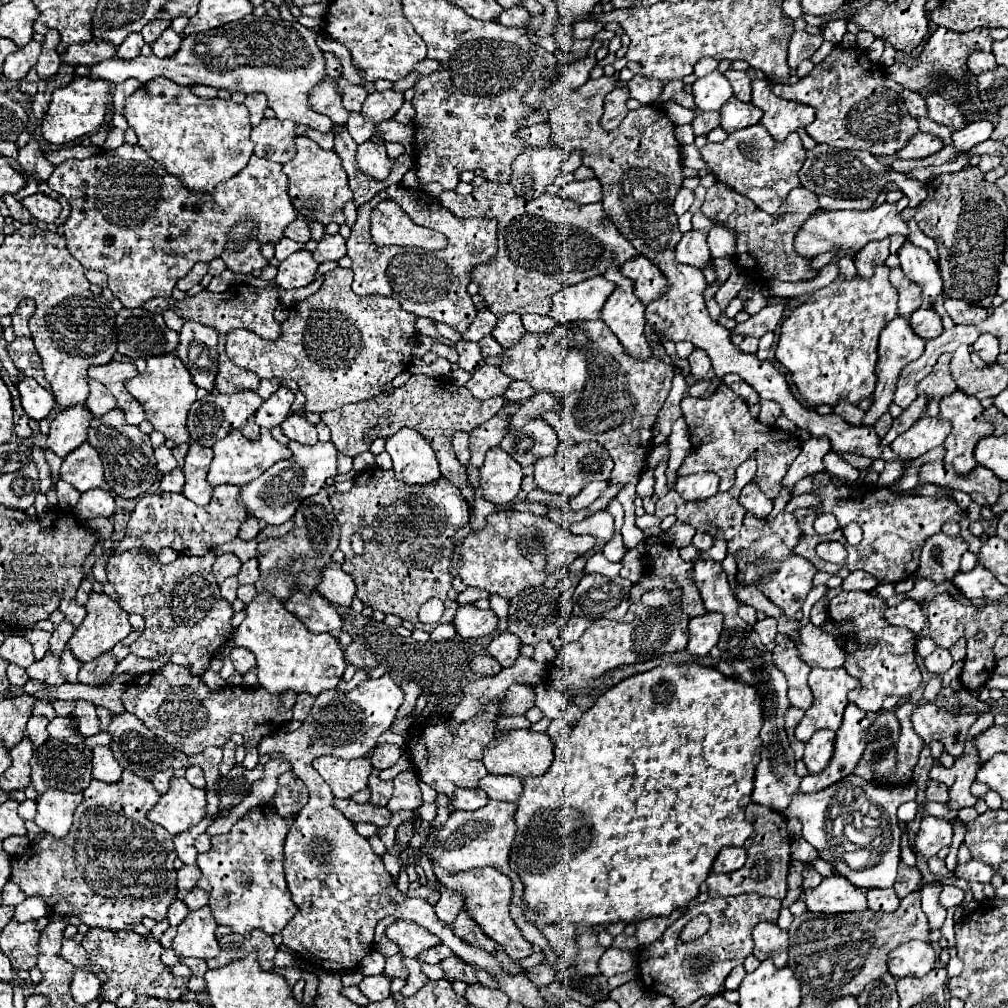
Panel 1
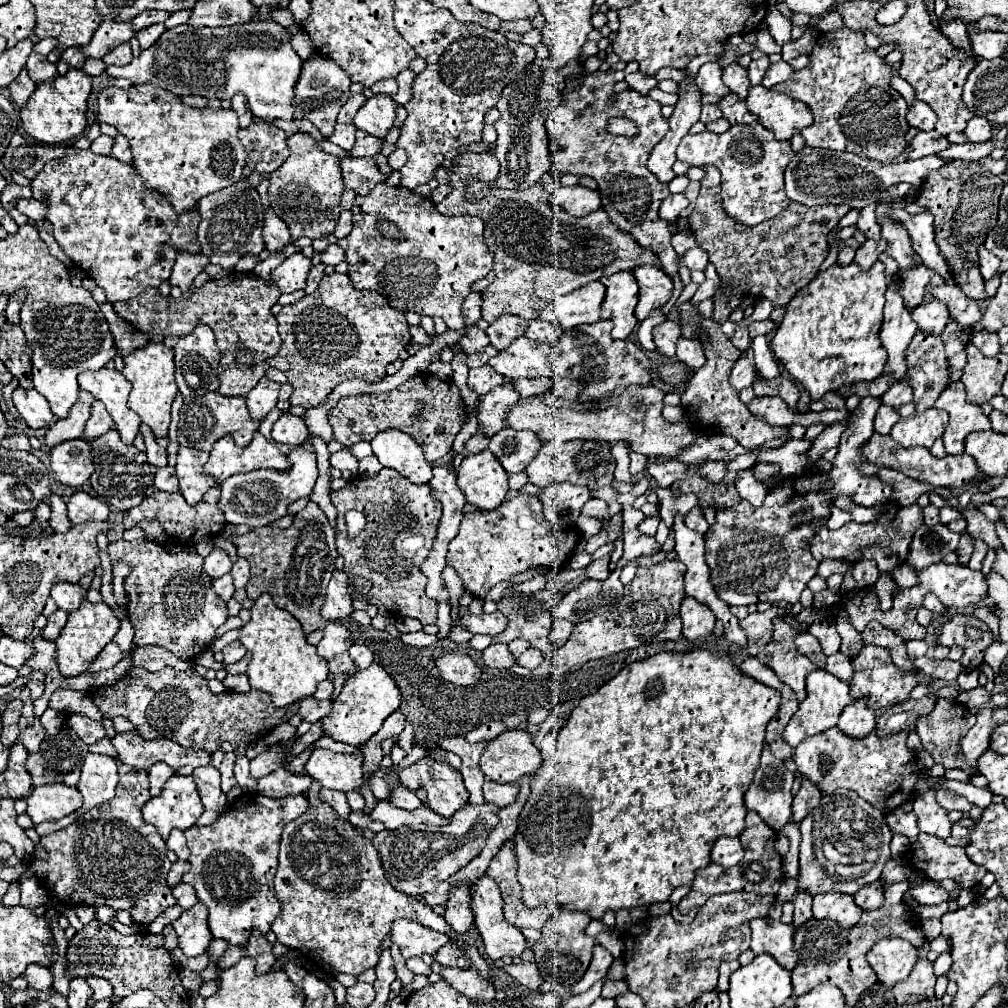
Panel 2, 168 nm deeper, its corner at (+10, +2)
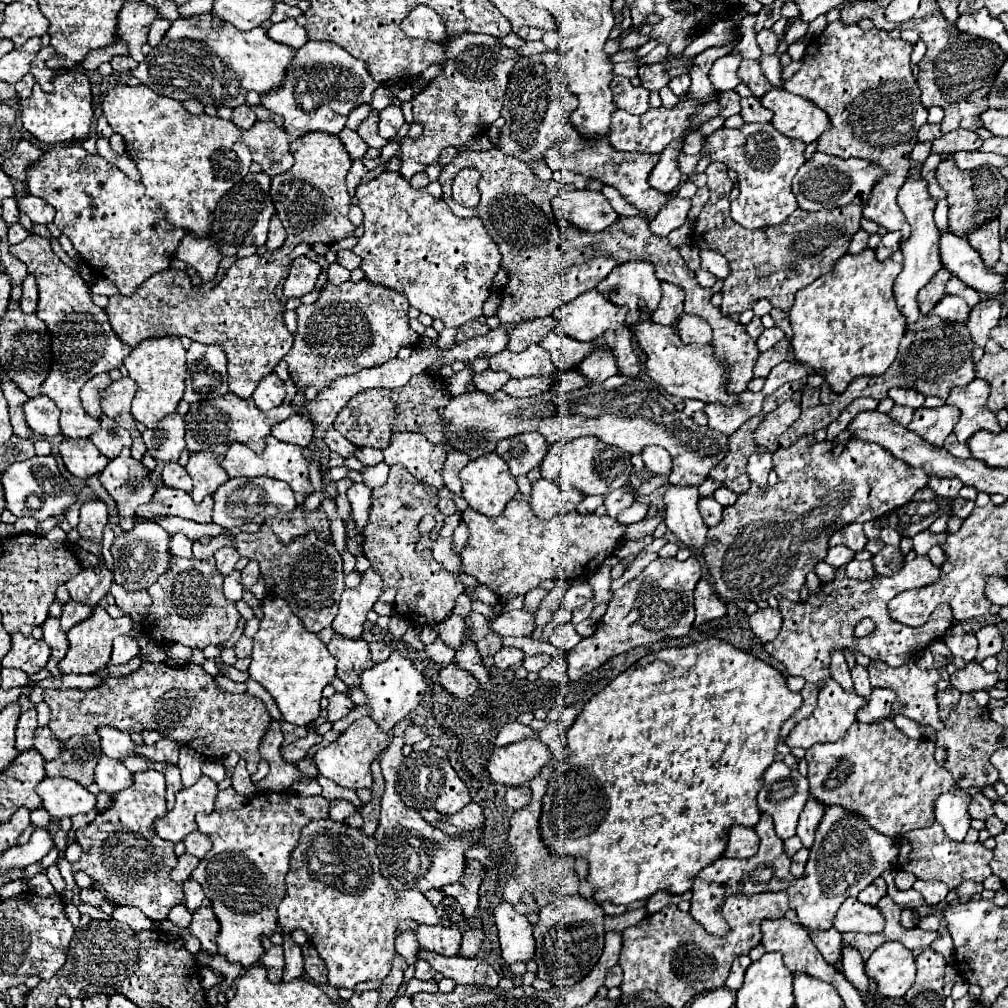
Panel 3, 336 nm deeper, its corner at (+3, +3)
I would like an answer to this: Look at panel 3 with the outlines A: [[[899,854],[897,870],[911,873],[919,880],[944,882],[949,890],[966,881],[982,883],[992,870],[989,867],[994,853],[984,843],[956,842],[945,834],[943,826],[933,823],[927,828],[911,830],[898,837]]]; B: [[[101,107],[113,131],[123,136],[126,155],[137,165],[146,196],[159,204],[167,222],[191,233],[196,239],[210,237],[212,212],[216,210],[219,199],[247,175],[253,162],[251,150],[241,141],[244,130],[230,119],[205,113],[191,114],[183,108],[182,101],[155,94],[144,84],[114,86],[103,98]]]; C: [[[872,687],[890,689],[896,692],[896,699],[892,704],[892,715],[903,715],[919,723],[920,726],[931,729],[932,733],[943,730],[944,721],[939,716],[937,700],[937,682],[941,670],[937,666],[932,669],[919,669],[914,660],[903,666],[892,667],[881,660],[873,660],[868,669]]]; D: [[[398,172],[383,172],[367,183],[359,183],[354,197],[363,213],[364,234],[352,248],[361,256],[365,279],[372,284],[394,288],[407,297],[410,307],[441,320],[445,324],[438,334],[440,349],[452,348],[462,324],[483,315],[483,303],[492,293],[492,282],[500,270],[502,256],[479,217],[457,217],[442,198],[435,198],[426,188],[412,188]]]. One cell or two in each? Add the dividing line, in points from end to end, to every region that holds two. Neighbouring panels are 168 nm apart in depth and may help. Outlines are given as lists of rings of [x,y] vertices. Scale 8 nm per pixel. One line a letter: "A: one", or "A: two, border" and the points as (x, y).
A: one
B: one
C: one
D: one

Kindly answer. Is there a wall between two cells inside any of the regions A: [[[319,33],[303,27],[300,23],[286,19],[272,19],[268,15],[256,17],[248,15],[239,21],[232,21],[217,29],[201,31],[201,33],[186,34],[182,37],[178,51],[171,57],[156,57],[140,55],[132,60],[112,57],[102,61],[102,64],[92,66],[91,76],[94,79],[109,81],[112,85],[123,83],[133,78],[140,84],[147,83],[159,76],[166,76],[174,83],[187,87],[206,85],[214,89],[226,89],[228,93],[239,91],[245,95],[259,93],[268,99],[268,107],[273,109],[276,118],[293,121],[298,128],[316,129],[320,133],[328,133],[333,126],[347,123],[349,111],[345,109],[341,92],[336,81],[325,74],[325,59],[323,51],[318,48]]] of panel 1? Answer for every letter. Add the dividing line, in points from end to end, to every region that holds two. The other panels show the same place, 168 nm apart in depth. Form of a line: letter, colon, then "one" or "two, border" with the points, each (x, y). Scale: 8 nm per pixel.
A: two, border (326, 76), (309, 91), (307, 94), (307, 104), (317, 112), (328, 117), (333, 125)

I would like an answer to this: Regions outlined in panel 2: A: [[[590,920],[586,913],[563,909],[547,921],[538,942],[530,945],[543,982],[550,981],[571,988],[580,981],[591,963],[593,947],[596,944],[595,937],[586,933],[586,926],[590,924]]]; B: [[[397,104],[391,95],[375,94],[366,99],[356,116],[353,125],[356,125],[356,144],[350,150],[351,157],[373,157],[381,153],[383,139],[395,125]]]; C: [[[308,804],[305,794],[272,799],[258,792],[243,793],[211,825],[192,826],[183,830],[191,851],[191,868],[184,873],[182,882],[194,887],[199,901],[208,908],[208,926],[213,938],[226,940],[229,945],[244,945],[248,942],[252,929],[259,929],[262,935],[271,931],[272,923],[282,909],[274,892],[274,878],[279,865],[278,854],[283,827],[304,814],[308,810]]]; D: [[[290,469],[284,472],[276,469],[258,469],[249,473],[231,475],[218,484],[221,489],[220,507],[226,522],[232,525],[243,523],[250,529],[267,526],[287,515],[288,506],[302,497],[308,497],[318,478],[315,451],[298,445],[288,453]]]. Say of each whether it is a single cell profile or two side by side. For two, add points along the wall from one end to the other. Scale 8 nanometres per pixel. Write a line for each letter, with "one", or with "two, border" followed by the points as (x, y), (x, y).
A: one
B: two, border (357, 130), (361, 129), (382, 140)
C: one
D: one

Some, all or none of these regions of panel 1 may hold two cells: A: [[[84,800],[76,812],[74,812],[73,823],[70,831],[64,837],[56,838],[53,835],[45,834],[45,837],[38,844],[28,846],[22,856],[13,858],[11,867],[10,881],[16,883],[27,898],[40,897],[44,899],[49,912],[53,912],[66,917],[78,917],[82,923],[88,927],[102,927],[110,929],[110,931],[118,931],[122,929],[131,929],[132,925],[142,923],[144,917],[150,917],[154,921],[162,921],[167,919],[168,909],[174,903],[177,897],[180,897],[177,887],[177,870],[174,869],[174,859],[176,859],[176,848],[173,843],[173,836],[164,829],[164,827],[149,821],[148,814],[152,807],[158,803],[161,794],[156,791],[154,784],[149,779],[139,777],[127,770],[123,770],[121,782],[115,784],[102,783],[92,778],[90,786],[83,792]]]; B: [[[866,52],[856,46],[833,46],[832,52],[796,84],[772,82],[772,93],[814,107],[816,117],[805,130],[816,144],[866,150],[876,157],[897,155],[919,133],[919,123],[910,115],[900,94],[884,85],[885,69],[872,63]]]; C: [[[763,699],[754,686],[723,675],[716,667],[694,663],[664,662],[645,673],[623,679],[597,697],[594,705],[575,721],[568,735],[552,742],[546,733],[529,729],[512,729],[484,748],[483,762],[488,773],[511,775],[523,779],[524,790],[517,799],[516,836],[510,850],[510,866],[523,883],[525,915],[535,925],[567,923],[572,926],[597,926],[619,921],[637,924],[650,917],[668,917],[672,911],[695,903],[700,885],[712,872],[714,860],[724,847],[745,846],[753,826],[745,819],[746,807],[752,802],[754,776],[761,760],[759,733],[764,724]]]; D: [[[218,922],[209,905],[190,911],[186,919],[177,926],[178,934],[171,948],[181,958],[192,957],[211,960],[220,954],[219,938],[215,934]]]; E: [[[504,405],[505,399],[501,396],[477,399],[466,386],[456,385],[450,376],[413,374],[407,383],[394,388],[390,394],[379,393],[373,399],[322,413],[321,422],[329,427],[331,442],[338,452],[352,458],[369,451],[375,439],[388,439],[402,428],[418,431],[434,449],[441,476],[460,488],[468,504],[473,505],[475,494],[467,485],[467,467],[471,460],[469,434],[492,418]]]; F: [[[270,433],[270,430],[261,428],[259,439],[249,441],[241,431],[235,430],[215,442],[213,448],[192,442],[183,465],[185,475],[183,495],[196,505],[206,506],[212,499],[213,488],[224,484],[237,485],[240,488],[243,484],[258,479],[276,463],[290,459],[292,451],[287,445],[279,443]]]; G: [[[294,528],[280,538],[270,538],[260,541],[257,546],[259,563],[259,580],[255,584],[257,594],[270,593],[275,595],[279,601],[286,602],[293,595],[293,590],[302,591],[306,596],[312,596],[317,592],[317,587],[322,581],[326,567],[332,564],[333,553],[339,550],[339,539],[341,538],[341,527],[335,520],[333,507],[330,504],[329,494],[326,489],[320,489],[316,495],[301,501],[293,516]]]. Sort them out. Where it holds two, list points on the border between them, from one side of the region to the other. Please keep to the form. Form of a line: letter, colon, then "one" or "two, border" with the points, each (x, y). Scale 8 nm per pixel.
A: one
B: one
C: two, border (553, 742), (552, 759), (549, 767), (539, 775), (526, 776), (523, 779)
D: one
E: two, border (468, 434), (458, 431), (451, 439), (451, 447), (455, 458), (461, 466), (466, 468)
F: two, border (213, 448), (213, 457), (206, 476), (208, 482), (213, 487)
G: one

